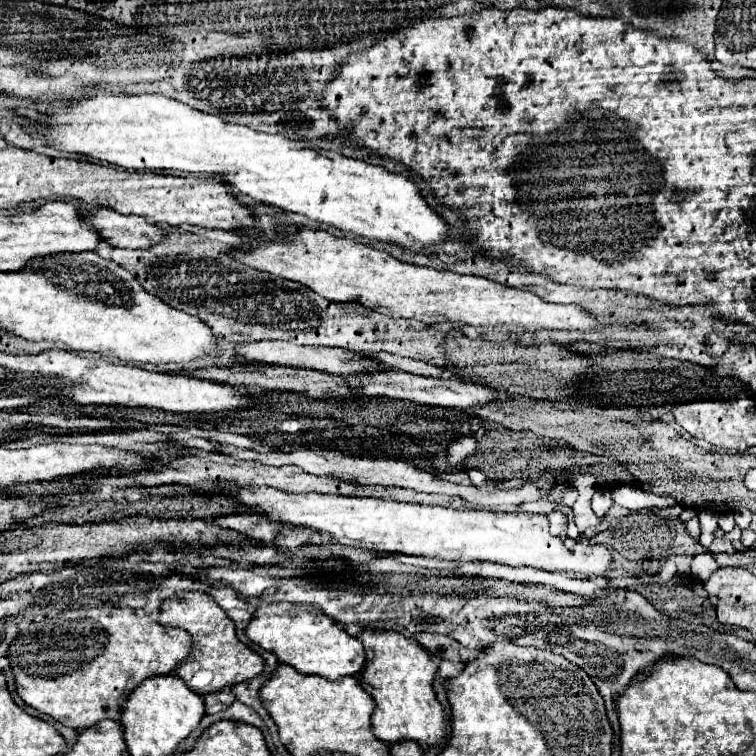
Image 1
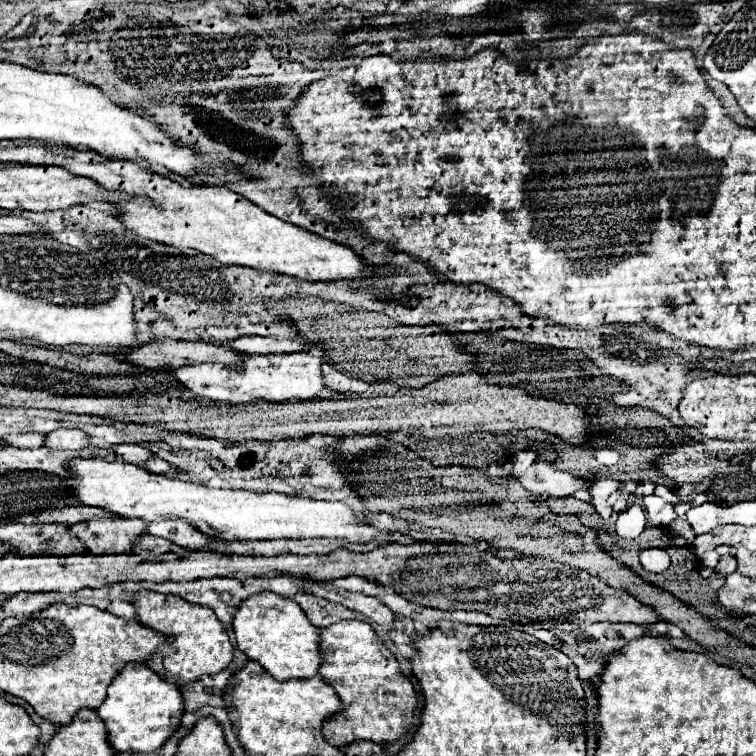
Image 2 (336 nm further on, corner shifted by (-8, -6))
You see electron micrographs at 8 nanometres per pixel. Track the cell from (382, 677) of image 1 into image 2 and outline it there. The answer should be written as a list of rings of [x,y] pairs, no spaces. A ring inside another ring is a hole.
[[[343,620],[337,624],[331,624],[323,630],[319,630],[319,644],[321,644],[321,666],[319,666],[319,676],[335,688],[337,696],[341,698],[341,712],[333,714],[325,724],[323,724],[323,736],[331,746],[345,748],[347,744],[355,740],[371,740],[377,744],[393,742],[401,738],[413,724],[415,710],[417,710],[417,694],[413,690],[413,684],[401,674],[399,664],[395,656],[387,650],[387,646],[381,642],[381,638],[375,634],[375,630],[359,620]]]

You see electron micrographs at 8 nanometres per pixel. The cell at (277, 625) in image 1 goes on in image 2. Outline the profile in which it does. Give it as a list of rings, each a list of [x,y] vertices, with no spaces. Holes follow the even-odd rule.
[[[259,592],[243,600],[233,614],[233,632],[237,648],[259,662],[275,680],[285,682],[293,678],[311,678],[319,672],[319,628],[315,628],[297,602],[273,592]]]

